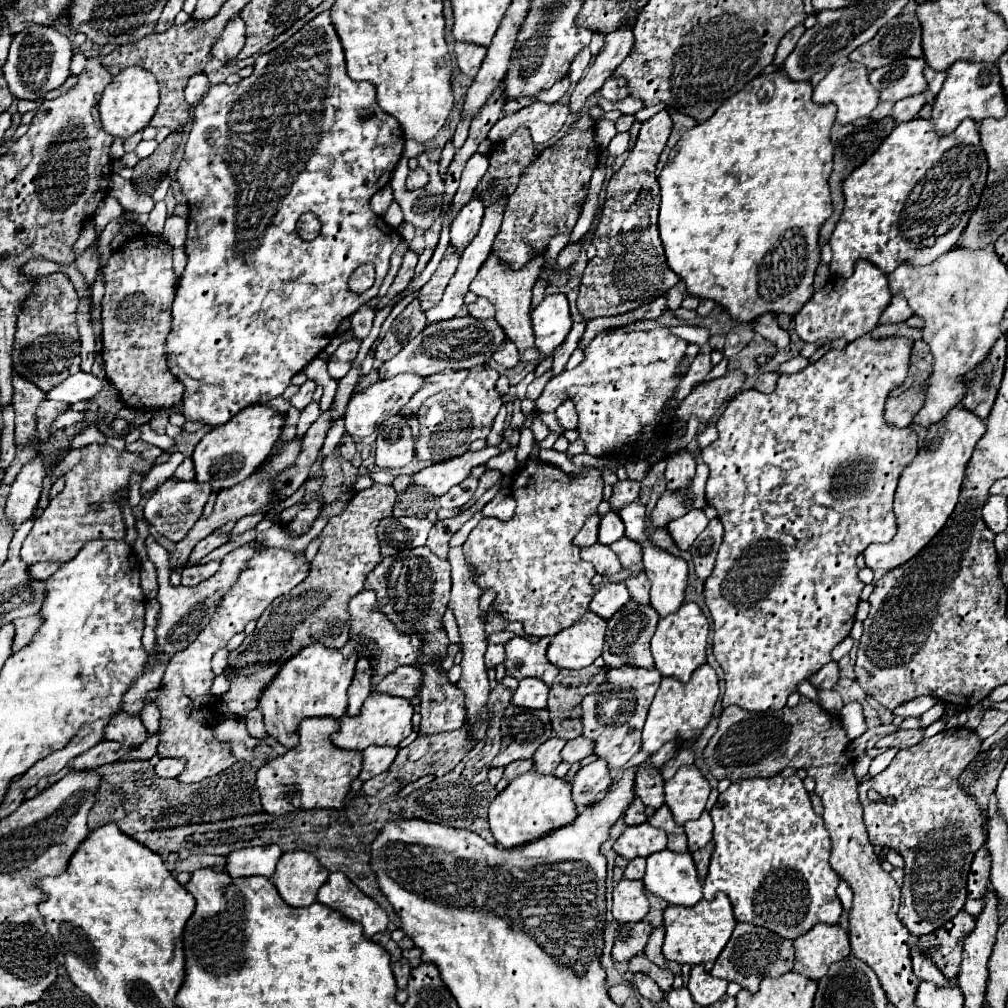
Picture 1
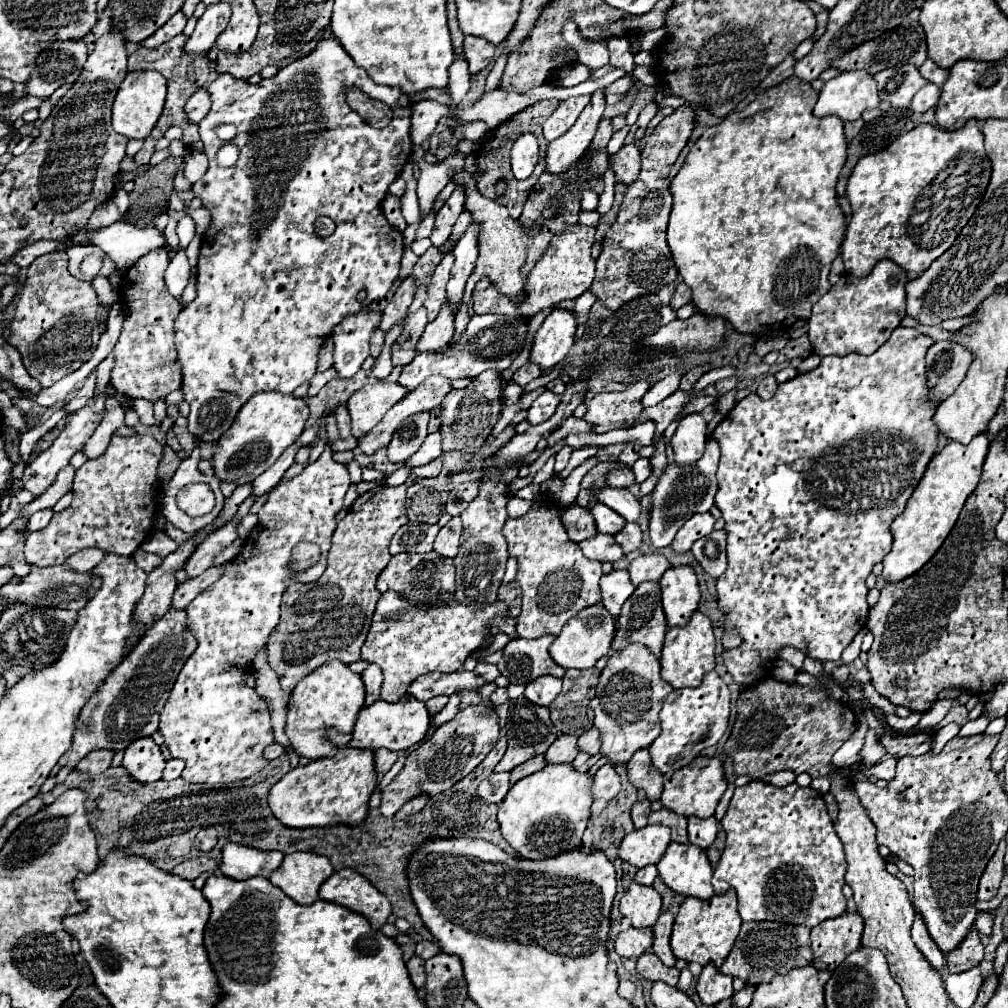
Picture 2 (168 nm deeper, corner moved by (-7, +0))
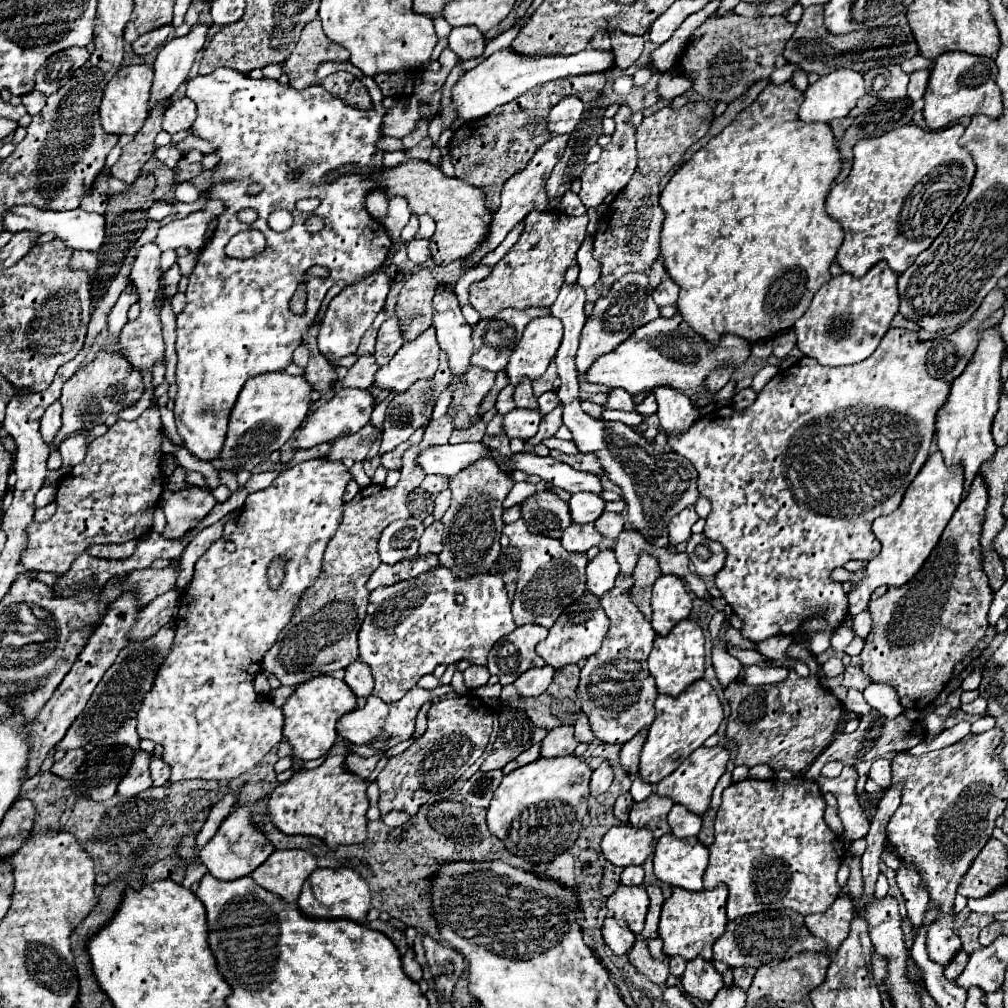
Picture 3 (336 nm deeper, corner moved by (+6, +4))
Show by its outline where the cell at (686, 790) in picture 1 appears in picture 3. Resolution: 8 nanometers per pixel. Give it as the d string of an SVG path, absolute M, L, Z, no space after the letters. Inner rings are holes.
M715 746L715 748L697 748L691 756L687 756L681 762L681 766L675 772L671 772L667 778L663 778L661 782L655 784L655 794L667 796L675 804L683 804L687 810L691 810L693 814L701 816L709 808L711 792L713 792L717 780L725 772L725 766L727 766L725 760L729 760L729 754L721 746Z

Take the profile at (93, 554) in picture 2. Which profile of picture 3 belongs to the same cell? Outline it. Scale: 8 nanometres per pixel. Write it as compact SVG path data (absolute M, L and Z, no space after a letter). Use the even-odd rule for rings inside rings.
M129 540L129 542L125 542L125 544L105 544L105 546L93 544L93 546L89 546L85 552L91 554L91 556L97 556L97 558L121 560L121 558L129 558L129 556L135 552L135 544L137 544L137 540Z

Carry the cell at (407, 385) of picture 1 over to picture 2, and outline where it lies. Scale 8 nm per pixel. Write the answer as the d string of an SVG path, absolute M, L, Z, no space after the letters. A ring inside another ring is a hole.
M386 380L356 390L348 400L352 436L362 438L364 434L368 434L384 418L384 414L404 396L406 396L404 386Z

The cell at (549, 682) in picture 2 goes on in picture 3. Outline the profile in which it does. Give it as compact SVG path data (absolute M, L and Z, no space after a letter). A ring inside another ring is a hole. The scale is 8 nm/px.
M543 666L543 668L531 668L527 672L523 672L517 680L515 680L515 688L517 692L527 698L527 696L539 696L547 690L547 686L551 684L553 678L553 668L551 666Z

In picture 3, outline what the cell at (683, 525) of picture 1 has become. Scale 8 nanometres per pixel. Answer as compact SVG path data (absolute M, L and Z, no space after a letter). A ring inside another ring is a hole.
M689 506L683 512L679 512L677 516L673 516L669 522L669 544L677 546L679 542L687 542L691 536L691 526L697 520L699 520L699 516L693 506Z

